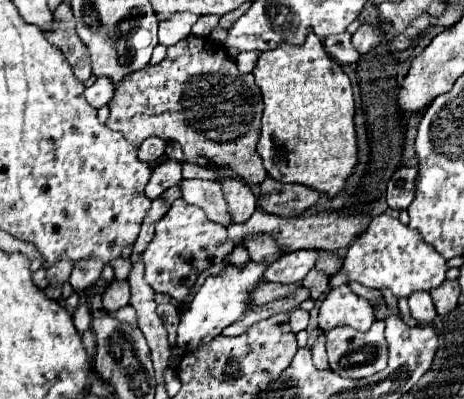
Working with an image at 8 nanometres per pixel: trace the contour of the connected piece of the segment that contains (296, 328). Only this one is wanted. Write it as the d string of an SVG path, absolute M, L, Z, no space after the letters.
M297 308L297 310L291 312L289 324L291 324L291 330L293 330L295 334L301 332L301 330L305 330L305 328L307 328L307 322L309 322L309 312L307 312L307 310Z

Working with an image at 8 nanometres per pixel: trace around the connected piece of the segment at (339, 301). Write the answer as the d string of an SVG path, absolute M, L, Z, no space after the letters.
M341 284L327 292L319 308L319 328L349 326L355 330L369 330L375 322L373 306L369 300L351 292L347 284Z

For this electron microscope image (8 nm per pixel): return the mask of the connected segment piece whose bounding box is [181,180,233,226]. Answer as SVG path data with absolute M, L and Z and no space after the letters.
M183 180L181 182L183 200L205 210L211 220L223 226L231 226L231 214L227 212L227 202L223 200L221 184L213 180Z

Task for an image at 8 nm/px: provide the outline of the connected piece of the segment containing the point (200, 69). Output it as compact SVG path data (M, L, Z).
M193 34L185 36L183 40L167 48L167 56L161 64L153 68L141 68L139 72L127 76L119 84L109 110L111 114L107 126L111 130L123 132L123 136L135 146L141 146L143 140L151 136L175 140L177 144L181 144L189 164L211 168L221 176L239 176L249 184L261 184L267 178L261 156L255 150L261 132L263 96L259 92L259 86L255 84L253 74L243 76L237 70L235 60L225 52L221 44L215 44L207 38L197 38Z

